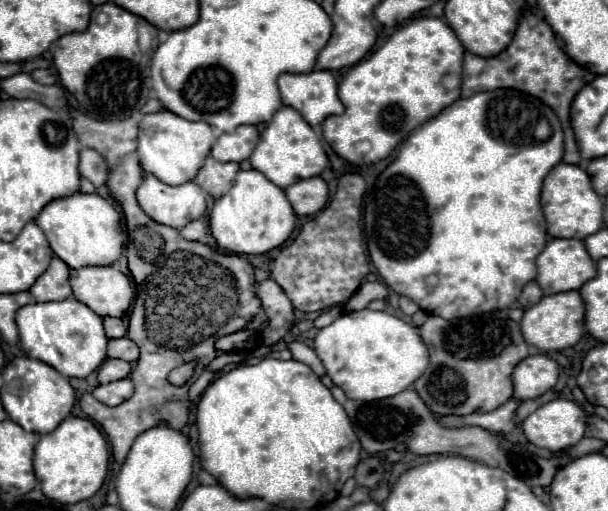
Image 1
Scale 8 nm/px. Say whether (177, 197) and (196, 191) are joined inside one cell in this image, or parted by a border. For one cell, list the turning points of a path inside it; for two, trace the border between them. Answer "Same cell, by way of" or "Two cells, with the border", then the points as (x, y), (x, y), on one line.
Same cell, by way of (187, 197)

